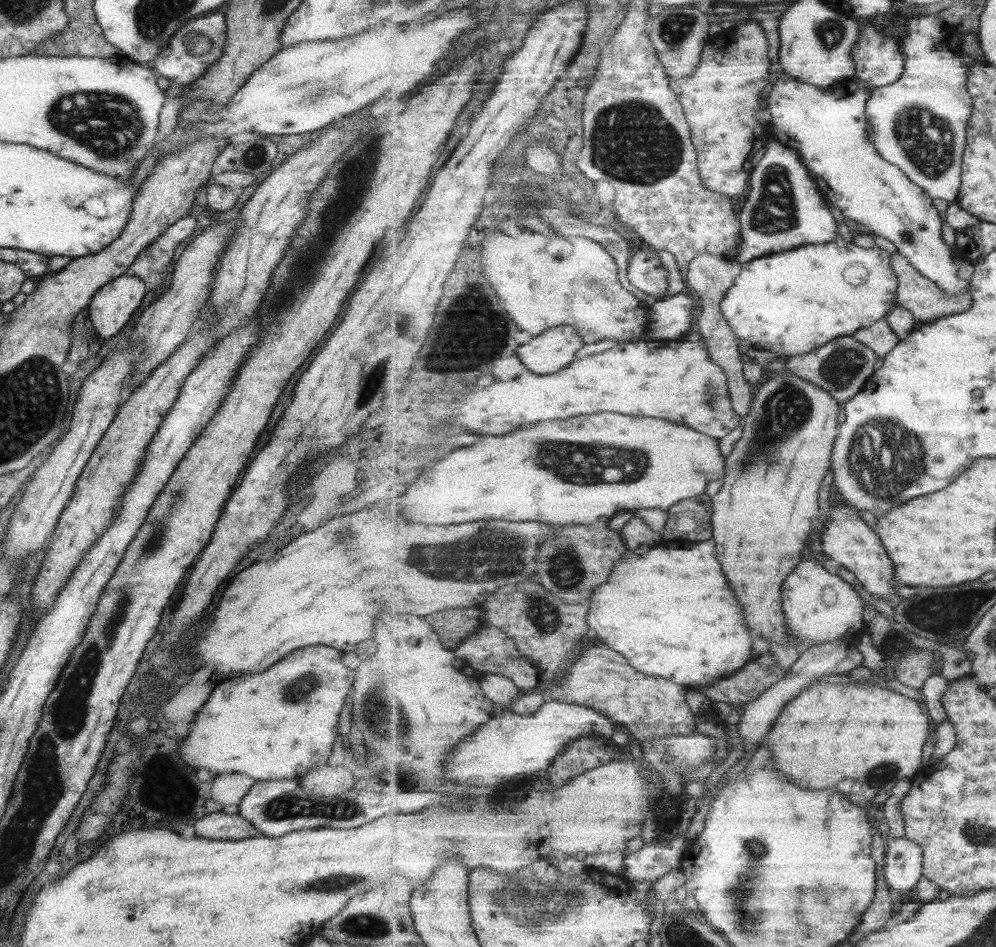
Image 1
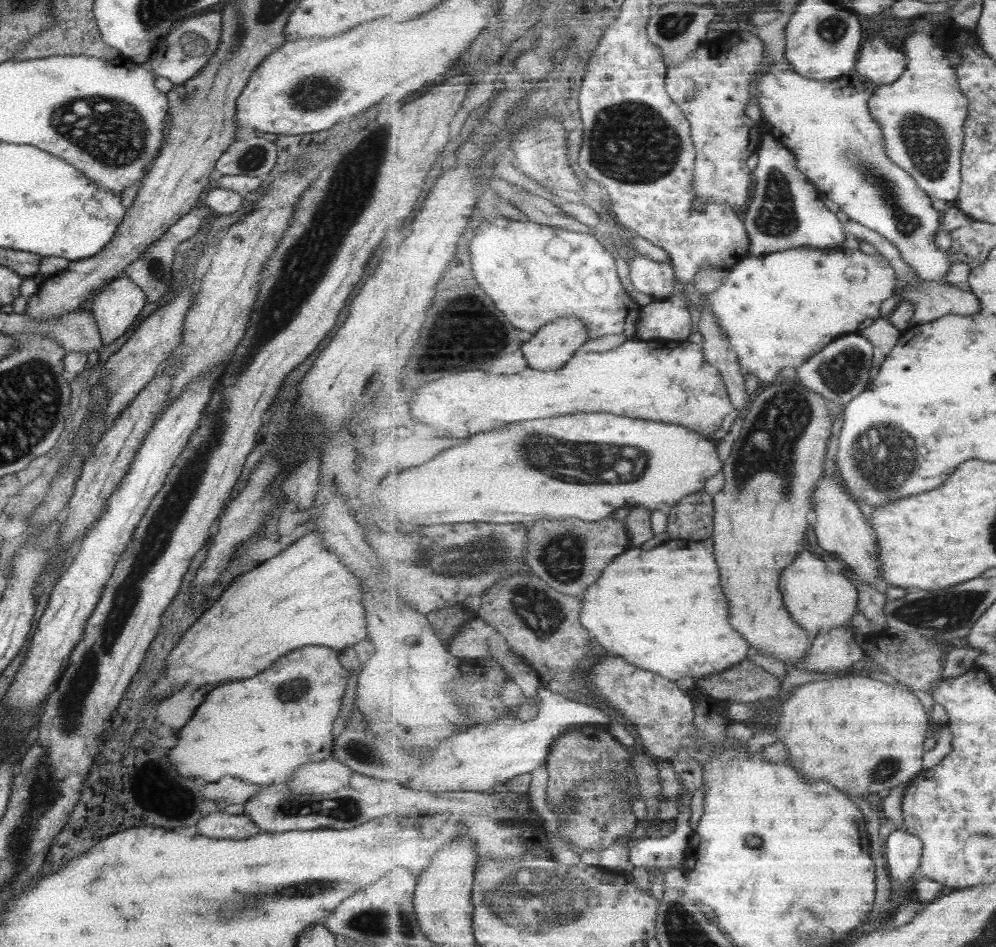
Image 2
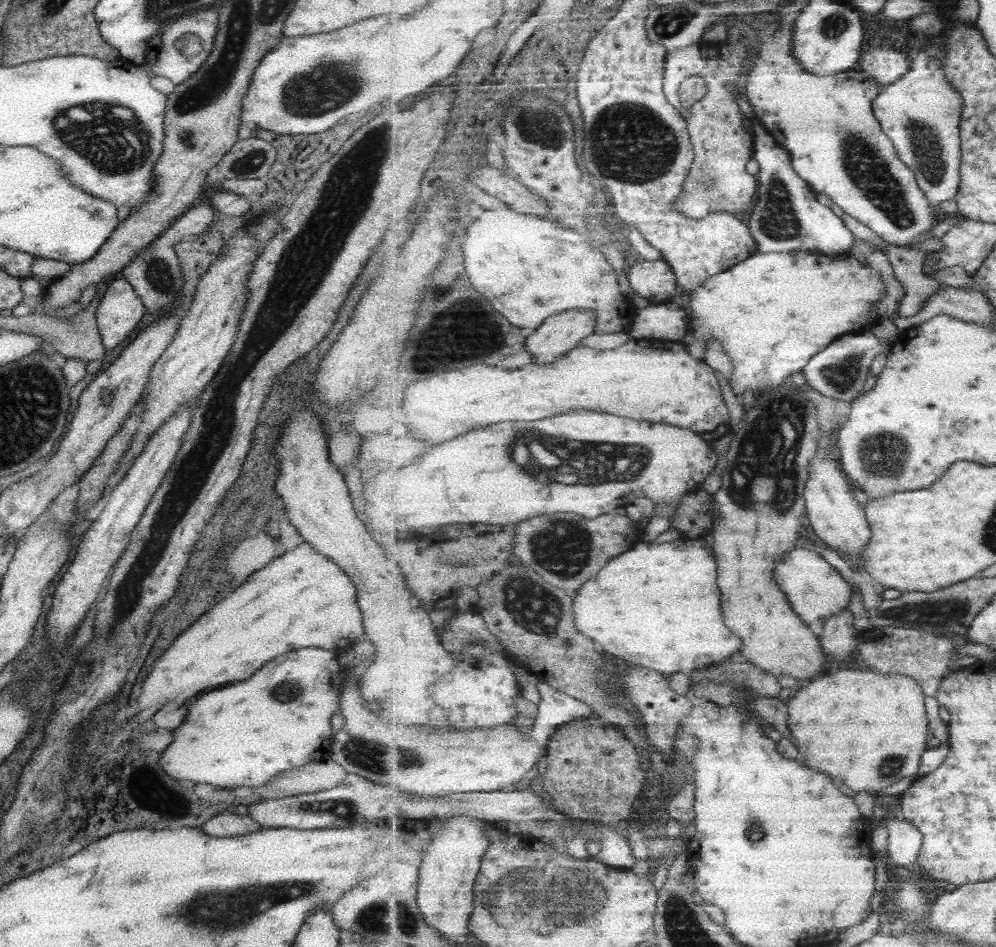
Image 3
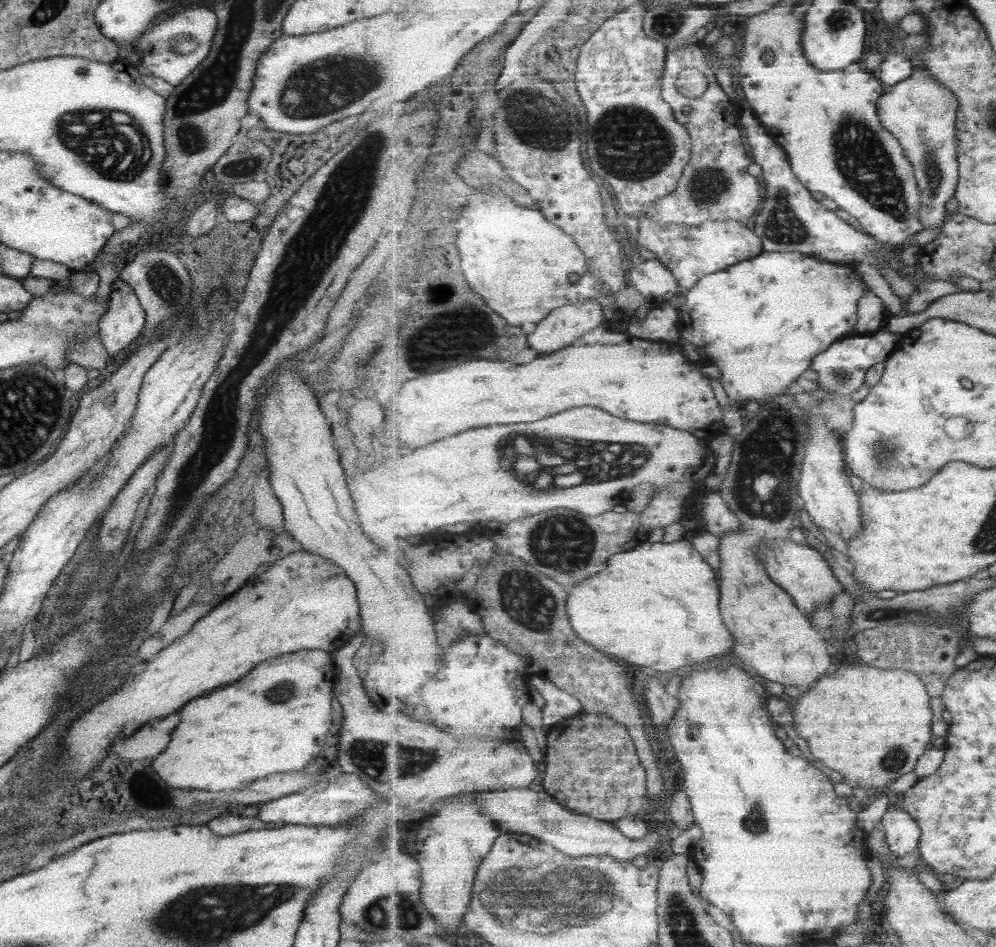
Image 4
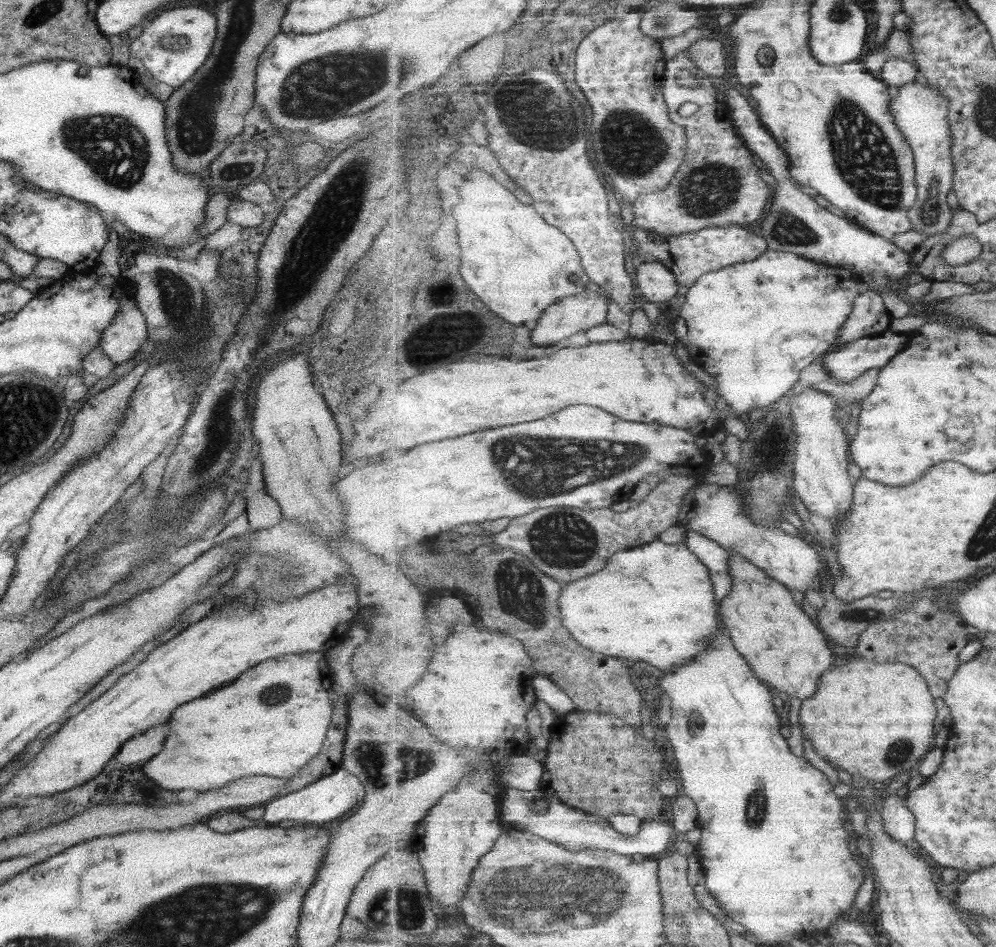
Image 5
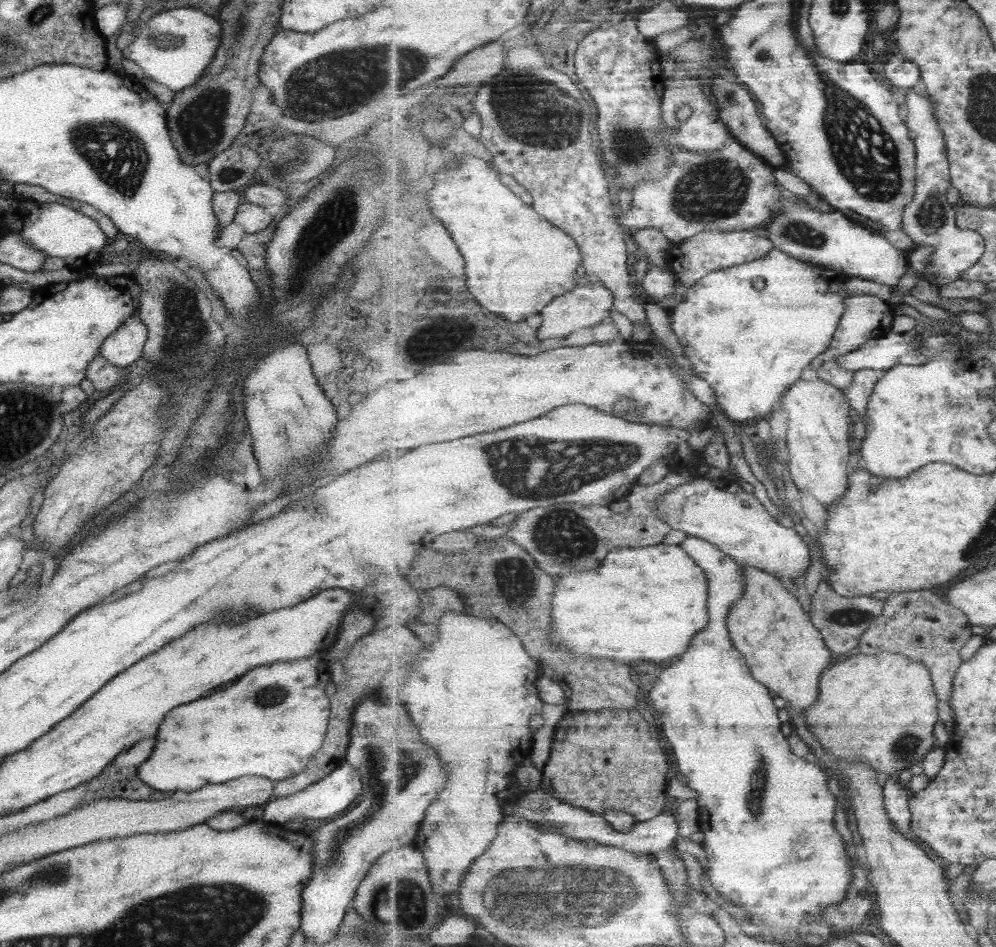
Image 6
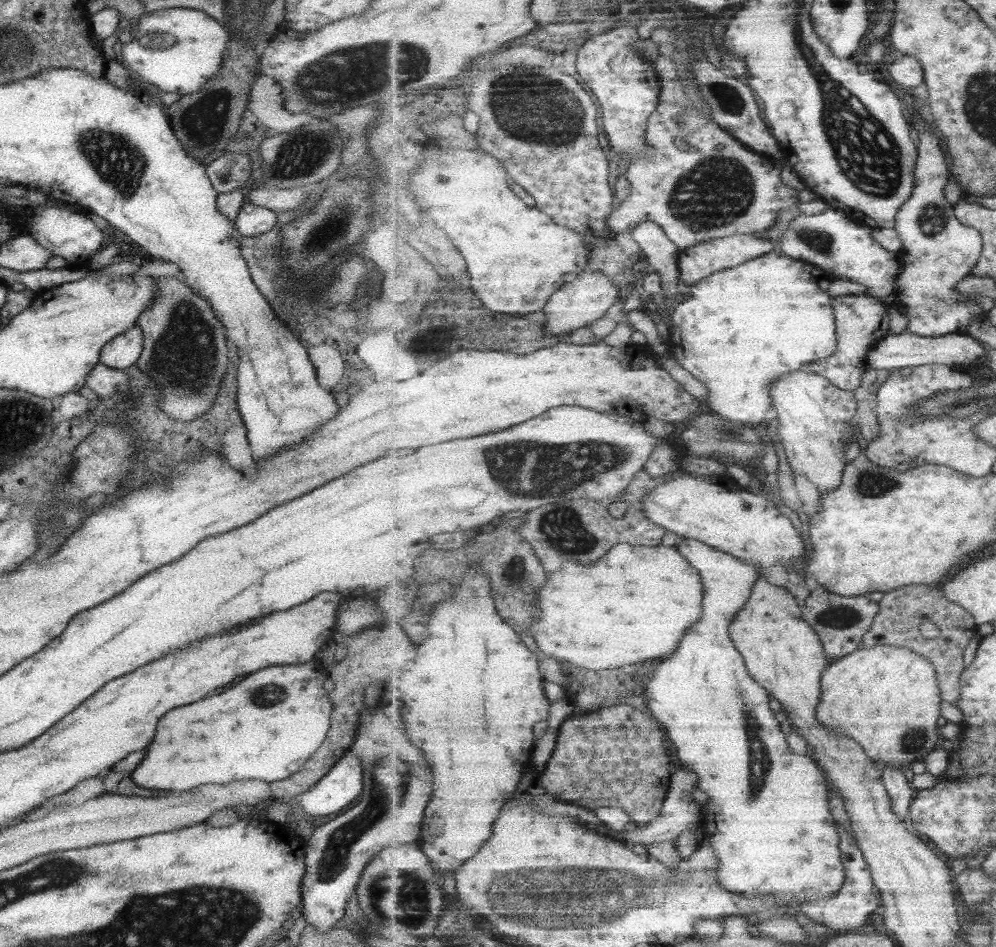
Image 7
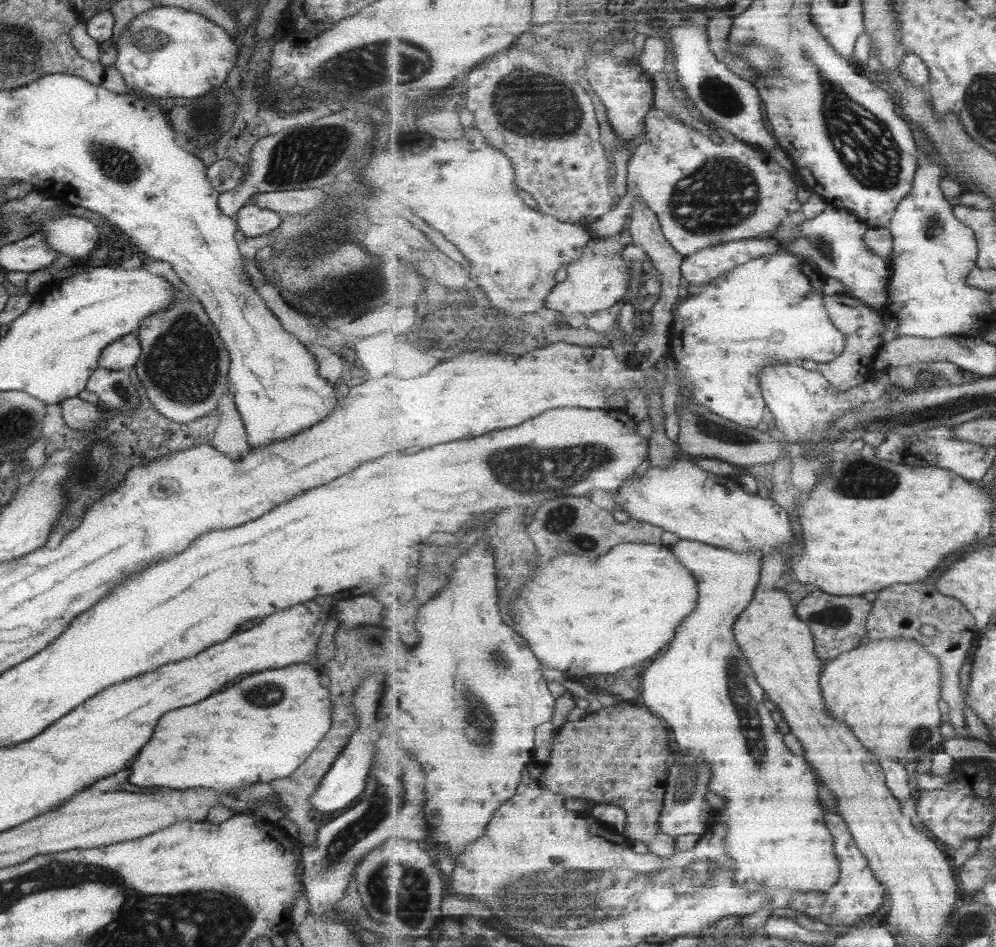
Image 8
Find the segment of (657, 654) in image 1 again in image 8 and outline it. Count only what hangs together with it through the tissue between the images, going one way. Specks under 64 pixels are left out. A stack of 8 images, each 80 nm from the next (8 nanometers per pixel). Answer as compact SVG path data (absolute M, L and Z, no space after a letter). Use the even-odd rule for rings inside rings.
M621 543L614 546L607 556L599 560L589 560L583 556L575 554L565 554L555 560L549 560L547 566L539 568L539 574L525 586L525 592L515 600L515 612L517 612L517 630L531 642L531 648L535 648L535 654L539 656L542 664L547 664L549 668L557 669L565 677L576 679L580 675L593 674L615 674L624 668L637 667L641 662L665 652L669 644L673 642L678 625L688 616L693 614L697 608L699 598L698 581L695 580L694 573L690 571L679 559L678 556L667 545L643 544L643 543Z

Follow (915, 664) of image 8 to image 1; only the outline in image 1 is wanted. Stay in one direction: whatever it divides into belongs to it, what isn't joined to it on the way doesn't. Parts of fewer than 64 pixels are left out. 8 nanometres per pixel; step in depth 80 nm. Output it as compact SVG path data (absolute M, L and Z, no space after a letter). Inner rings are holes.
M820 681L806 688L797 698L793 699L783 709L774 727L767 734L764 746L773 752L775 762L767 767L781 770L791 782L809 788L821 790L827 786L839 786L841 782L859 782L861 790L857 796L850 799L860 805L869 802L879 794L891 794L895 785L902 778L913 778L922 766L923 755L928 741L932 738L932 720L926 713L923 703L908 698L899 692L887 688L880 681L855 682L859 685L831 684Z

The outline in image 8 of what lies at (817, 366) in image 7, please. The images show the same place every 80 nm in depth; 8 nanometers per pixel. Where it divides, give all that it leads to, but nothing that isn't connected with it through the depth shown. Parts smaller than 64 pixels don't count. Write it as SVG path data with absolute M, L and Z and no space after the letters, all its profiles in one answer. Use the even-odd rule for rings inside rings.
M847 294L824 295L826 309L830 312L833 324L846 334L847 346L841 356L828 363L820 363L816 360L803 360L801 366L820 372L830 380L830 383L839 391L849 391L865 384L870 379L875 357L883 346L883 334L888 330L884 323L882 313L867 306L856 298Z

